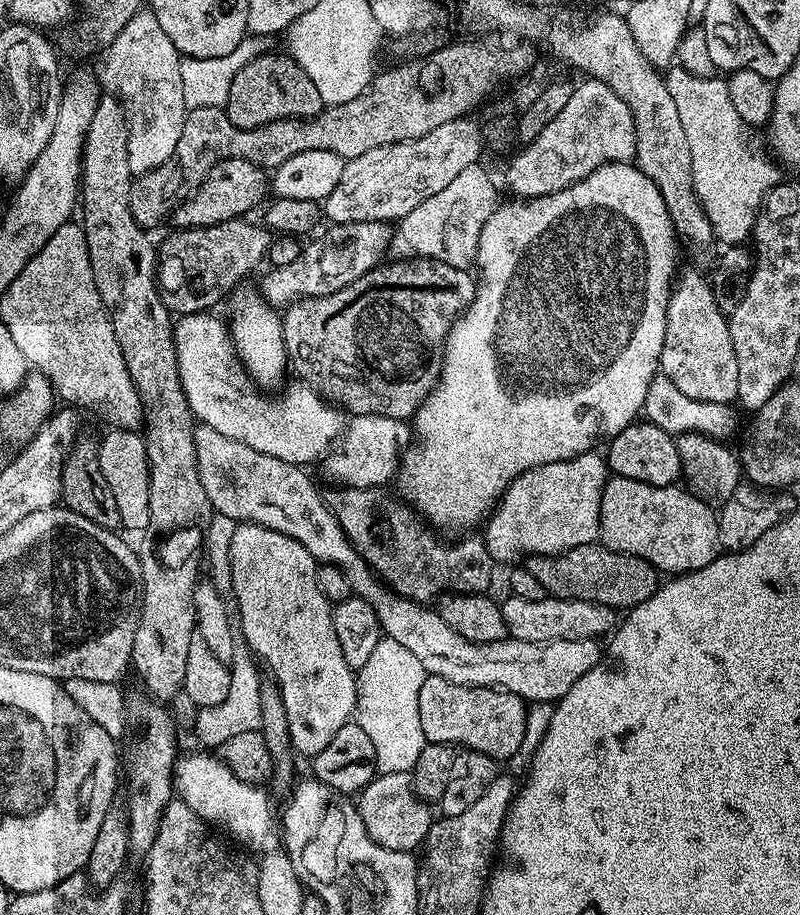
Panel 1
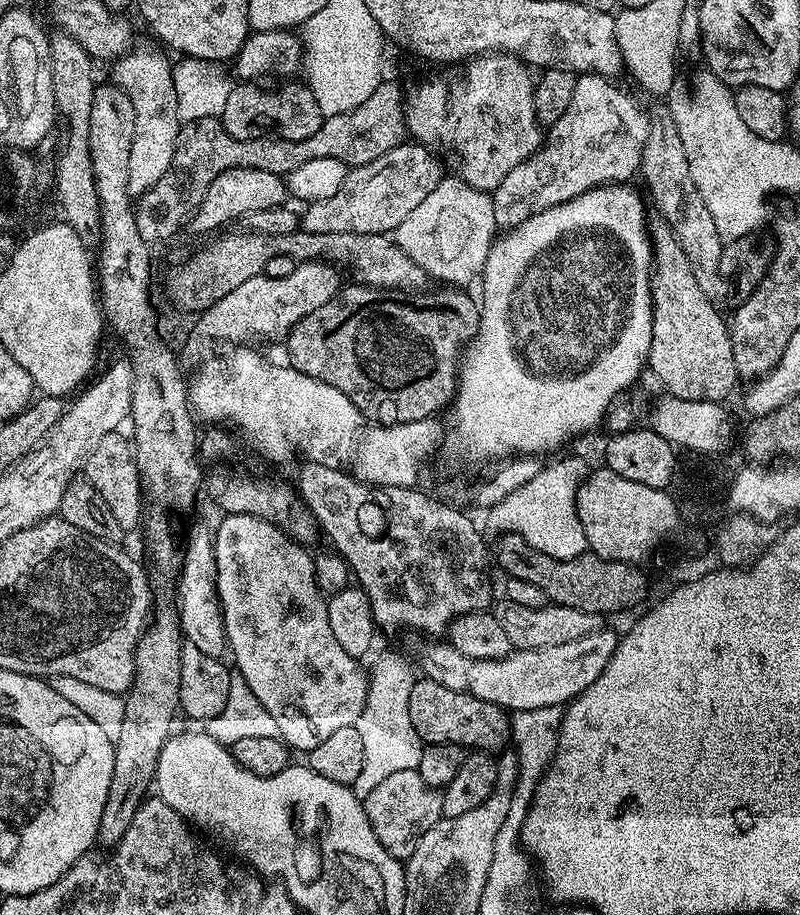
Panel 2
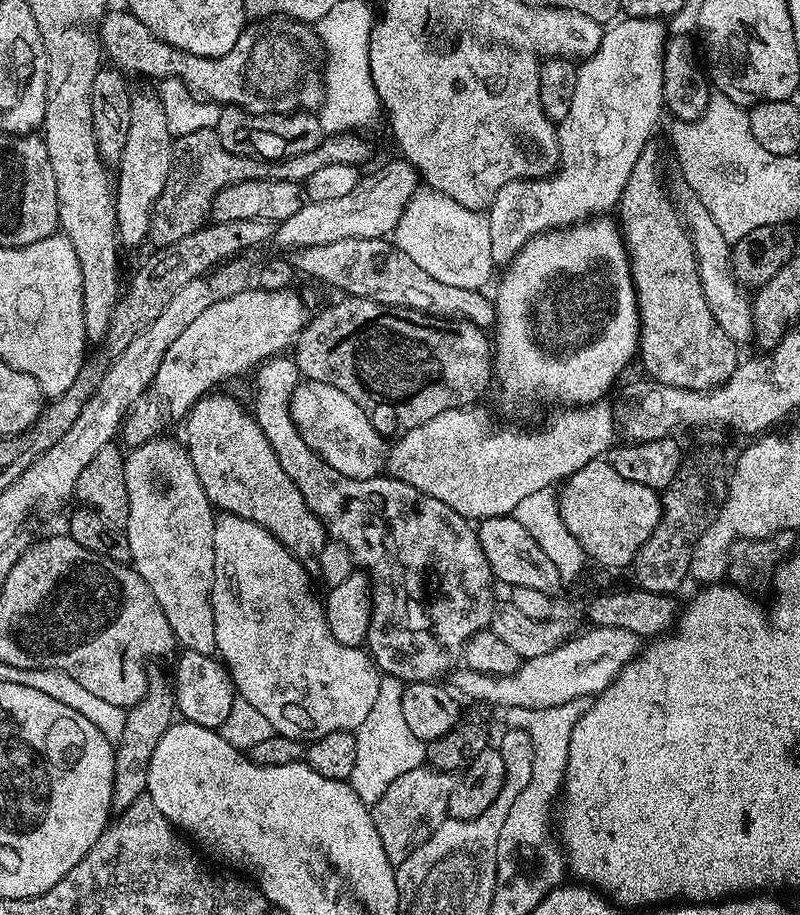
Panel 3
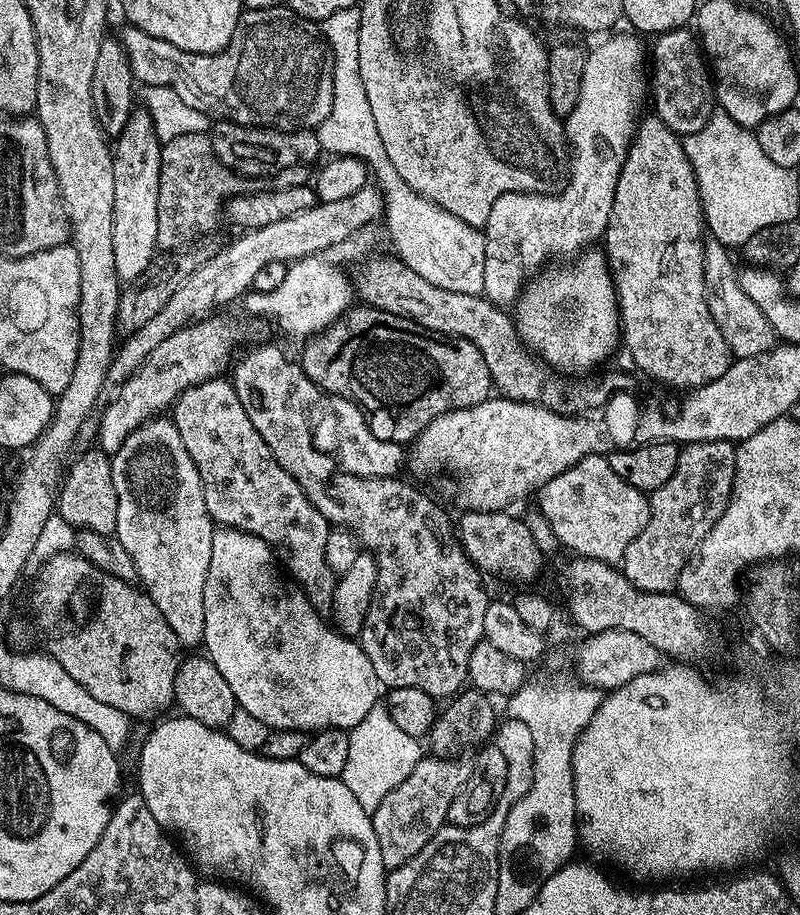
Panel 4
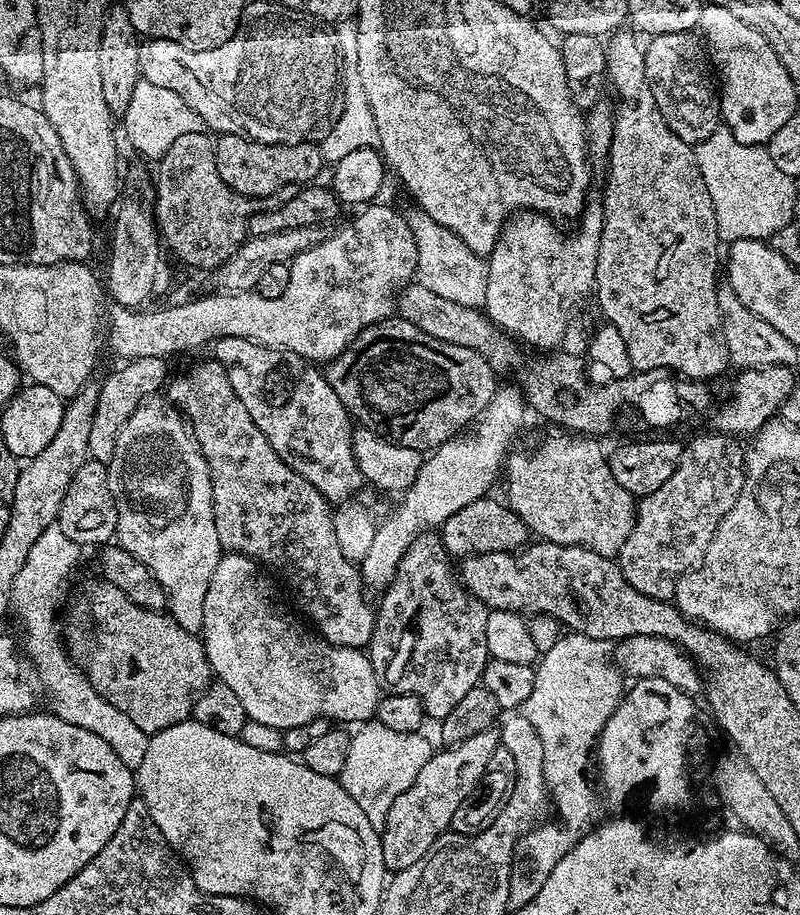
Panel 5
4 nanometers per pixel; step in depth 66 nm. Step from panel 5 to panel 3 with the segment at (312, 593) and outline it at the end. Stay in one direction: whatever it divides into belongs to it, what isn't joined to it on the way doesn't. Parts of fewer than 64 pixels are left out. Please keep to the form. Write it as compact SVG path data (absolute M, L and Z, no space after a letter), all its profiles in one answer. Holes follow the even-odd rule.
M216 390L204 396L188 411L183 421L183 439L186 441L190 462L194 462L198 482L202 482L202 490L206 490L213 509L258 522L258 526L270 530L270 534L274 534L274 538L278 538L278 542L282 542L282 546L286 546L299 560L315 561L326 539L324 524L306 506L298 486L294 486L286 470L282 470L282 462L278 462L266 434L262 434L258 426L255 415L245 405L244 408L234 397L223 396L220 390Z

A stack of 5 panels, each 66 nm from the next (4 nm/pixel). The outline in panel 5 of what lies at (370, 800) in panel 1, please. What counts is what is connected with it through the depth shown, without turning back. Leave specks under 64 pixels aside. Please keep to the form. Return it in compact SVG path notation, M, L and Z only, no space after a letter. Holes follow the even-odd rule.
M493 726L460 744L442 749L442 752L433 751L426 766L418 770L418 778L414 778L410 790L402 790L402 794L394 798L384 819L384 827L379 829L382 862L389 873L395 874L406 870L406 866L414 866L414 862L434 846L436 839L449 831L459 803L474 790L499 745L499 729Z

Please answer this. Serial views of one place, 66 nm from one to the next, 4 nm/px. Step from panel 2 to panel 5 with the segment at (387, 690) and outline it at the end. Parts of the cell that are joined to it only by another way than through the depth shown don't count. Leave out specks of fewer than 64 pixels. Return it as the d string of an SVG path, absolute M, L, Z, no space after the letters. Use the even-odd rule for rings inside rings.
M377 722L361 723L351 737L350 754L346 754L346 764L338 779L346 794L358 802L359 809L366 814L373 828L379 830L384 827L384 819L394 798L398 798L402 790L410 790L414 778L418 778L418 770L422 770L432 756L434 745L424 734L395 733Z

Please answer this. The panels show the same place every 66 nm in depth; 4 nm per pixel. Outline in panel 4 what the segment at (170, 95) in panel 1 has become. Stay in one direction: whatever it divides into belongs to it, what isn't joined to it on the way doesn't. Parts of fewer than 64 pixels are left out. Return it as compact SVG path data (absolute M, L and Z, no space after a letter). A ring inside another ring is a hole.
M133 111L122 134L115 141L114 155L114 270L122 282L139 281L153 267L158 256L158 190L163 164L162 141L147 111Z

